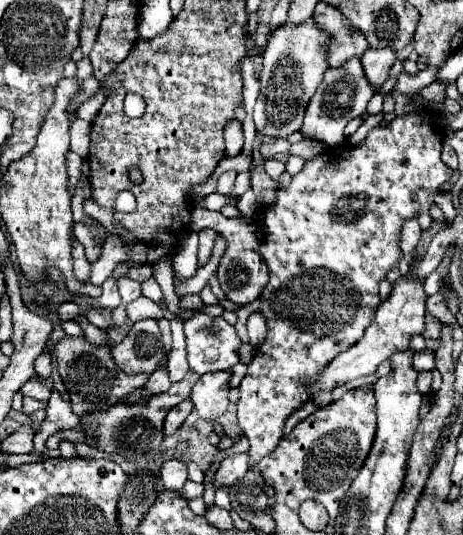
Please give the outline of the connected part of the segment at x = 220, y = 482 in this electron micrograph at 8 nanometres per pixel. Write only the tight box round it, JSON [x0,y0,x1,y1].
[213,454,249,490]

